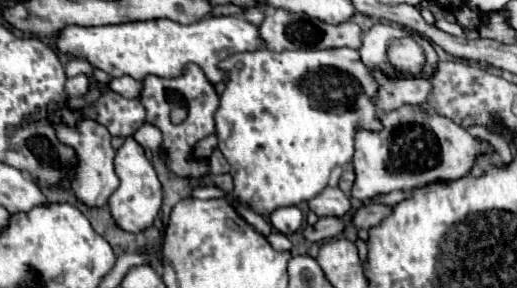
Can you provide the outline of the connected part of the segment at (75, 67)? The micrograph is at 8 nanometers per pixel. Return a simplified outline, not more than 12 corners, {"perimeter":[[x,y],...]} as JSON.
{"perimeter":[[71,58],[65,66],[67,76],[91,74],[91,64],[81,58]]}

